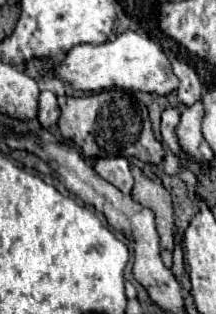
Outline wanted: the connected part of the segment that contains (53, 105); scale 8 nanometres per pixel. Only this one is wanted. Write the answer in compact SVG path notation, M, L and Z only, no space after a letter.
M41 91L39 97L39 121L45 129L49 129L51 125L57 123L59 119L59 105L57 105L57 97L51 91Z

